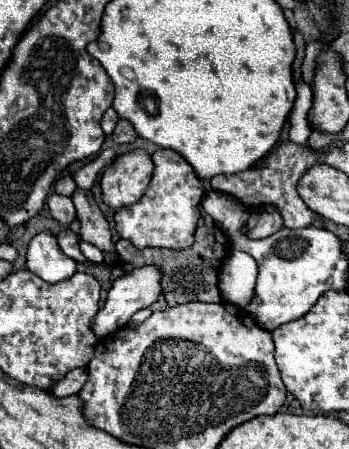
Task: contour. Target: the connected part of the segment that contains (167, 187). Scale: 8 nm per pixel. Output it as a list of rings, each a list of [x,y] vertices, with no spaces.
[[[160,149],[152,155],[155,165],[150,185],[144,197],[114,215],[116,231],[122,239],[134,243],[134,247],[170,247],[186,249],[194,241],[196,223],[200,219],[200,201],[204,197],[204,187],[188,161],[170,149]]]

